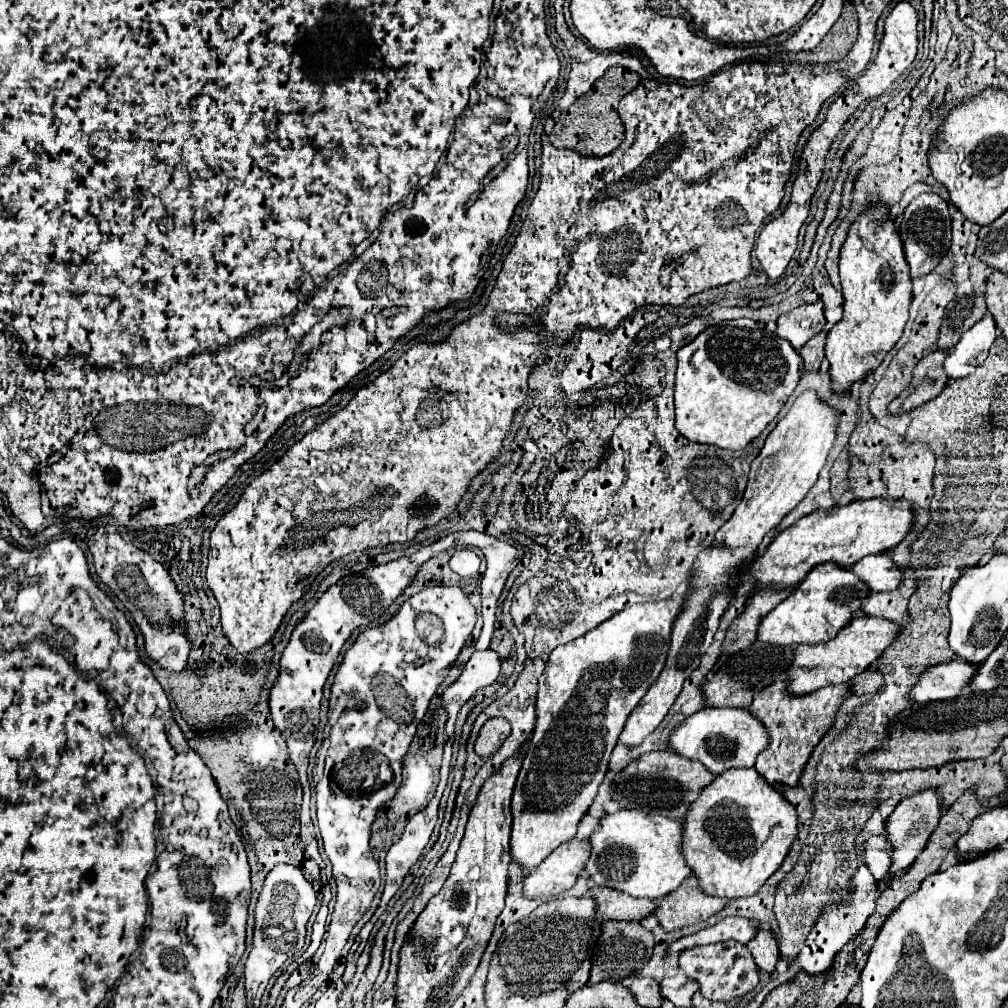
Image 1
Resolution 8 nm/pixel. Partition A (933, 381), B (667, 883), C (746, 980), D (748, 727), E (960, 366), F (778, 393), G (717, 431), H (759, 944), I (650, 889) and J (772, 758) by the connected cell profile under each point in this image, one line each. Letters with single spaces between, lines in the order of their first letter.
A
B I
C
D
E
F G
H
J

